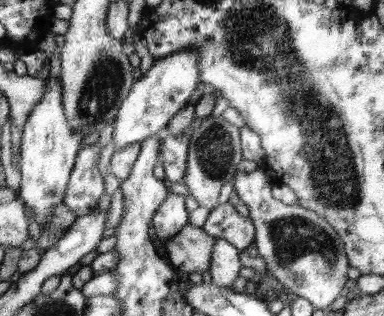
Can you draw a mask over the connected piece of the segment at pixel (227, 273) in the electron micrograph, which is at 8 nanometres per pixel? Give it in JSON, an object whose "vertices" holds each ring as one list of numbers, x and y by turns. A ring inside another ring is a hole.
{"vertices":[[216,239,213,250,213,262,209,270,212,282,223,288,231,288,243,268,240,263,240,251,226,239]]}

